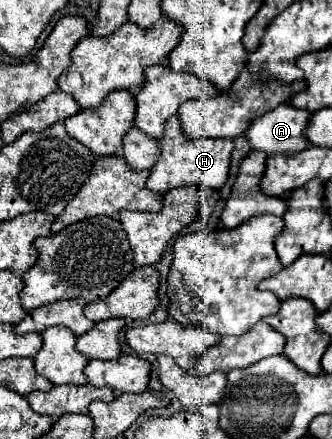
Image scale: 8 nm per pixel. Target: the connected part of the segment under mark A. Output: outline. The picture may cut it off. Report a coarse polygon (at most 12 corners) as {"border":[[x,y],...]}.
{"border":[[284,102],[246,132],[254,150],[300,152],[312,114]]}

